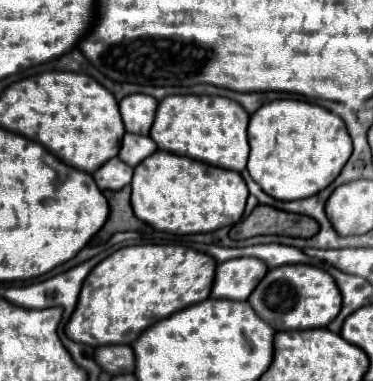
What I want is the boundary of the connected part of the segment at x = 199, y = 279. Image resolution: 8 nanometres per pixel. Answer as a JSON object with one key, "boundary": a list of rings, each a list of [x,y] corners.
{"boundary":[[[132,245],[122,247],[116,253],[108,255],[104,261],[100,261],[90,275],[86,277],[80,299],[76,305],[76,311],[72,313],[66,335],[76,341],[90,347],[102,347],[102,345],[130,345],[144,329],[154,325],[156,321],[170,317],[176,311],[182,311],[198,301],[208,299],[212,281],[214,281],[214,269],[216,261],[206,255],[198,253],[194,249],[182,247],[182,245]]]}

